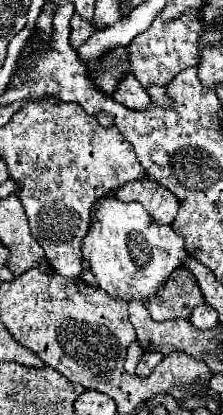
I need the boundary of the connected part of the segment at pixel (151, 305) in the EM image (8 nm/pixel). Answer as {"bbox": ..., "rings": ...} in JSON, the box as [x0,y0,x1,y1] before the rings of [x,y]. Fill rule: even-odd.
{"bbox":[146,267,204,323],"rings":[[[178,267],[156,291],[154,299],[146,301],[146,309],[154,321],[162,323],[168,319],[188,319],[192,309],[202,303],[204,297],[194,275],[188,269]]]}

